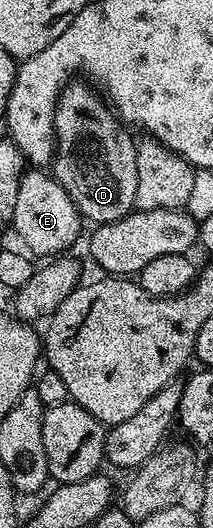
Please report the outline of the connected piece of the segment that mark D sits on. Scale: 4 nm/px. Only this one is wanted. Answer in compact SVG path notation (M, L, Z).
M86 82L68 83L55 102L53 174L88 224L112 223L135 207L137 143L126 130L106 98Z

